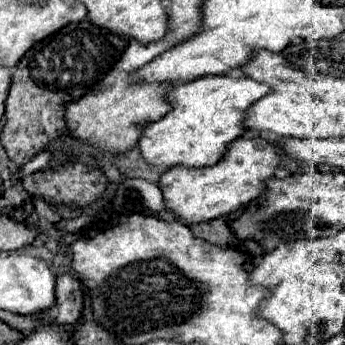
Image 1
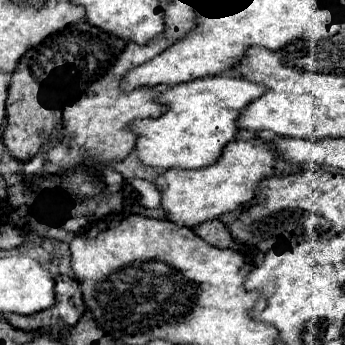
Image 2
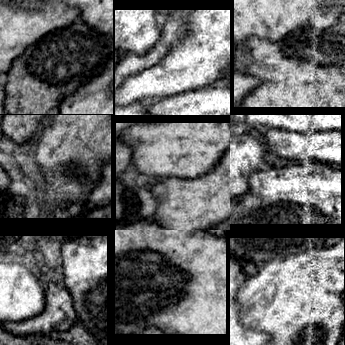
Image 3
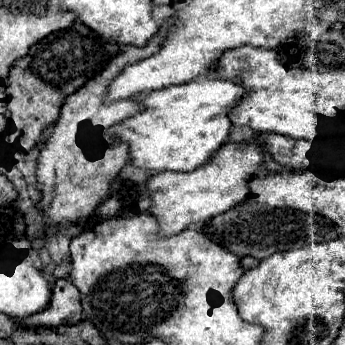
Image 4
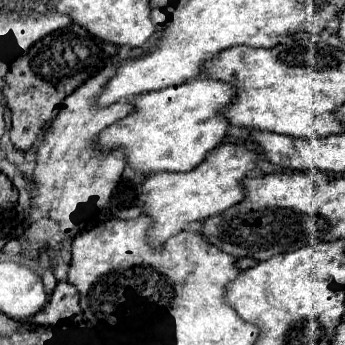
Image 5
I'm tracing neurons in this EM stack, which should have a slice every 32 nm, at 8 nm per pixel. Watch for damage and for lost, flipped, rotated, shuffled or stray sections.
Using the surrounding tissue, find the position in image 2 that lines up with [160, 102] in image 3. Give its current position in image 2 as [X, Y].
[160, 93]

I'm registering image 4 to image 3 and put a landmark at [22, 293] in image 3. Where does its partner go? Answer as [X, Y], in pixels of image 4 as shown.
[30, 287]

